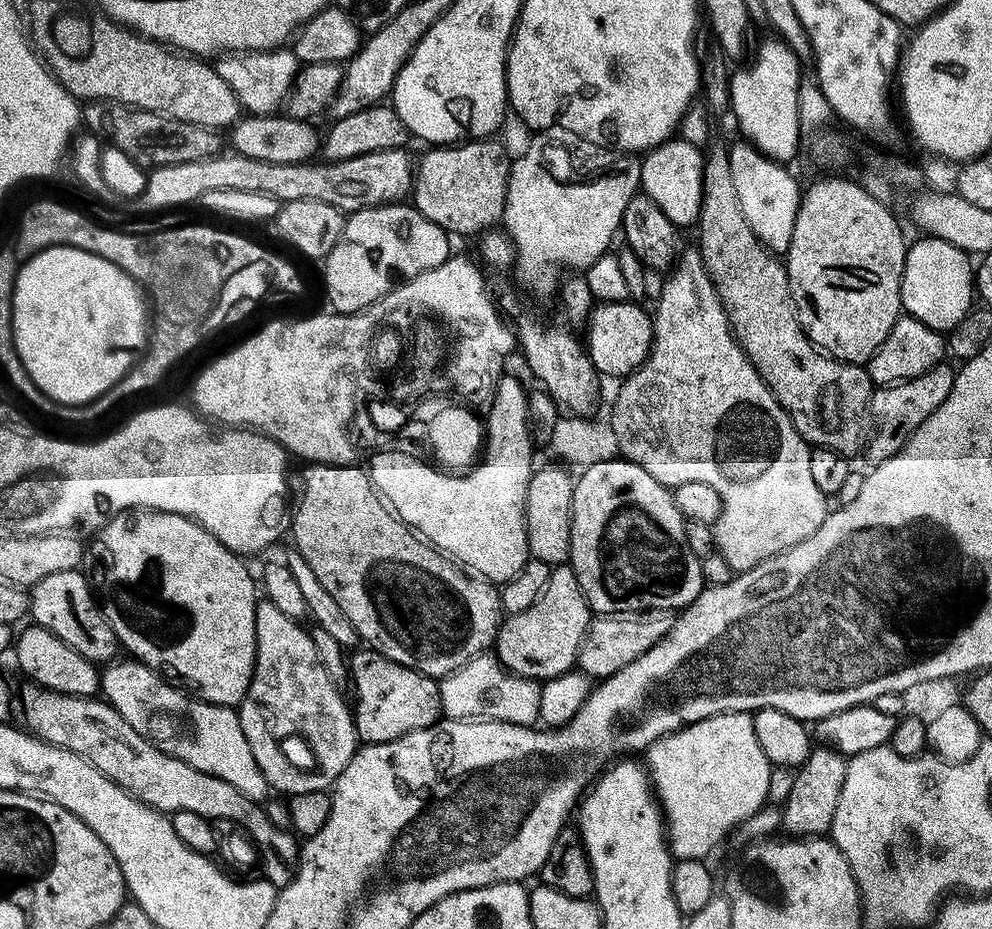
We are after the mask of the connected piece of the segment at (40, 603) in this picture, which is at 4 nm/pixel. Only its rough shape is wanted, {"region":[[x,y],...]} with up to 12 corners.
{"region":[[82,573],[31,585],[39,627],[100,666],[118,641]]}

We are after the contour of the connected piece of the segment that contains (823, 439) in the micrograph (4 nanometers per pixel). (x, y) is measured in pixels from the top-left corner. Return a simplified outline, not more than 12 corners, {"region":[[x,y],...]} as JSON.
{"region":[[704,152],[698,251],[732,336],[809,446],[861,451],[867,367],[804,333],[785,261]]}

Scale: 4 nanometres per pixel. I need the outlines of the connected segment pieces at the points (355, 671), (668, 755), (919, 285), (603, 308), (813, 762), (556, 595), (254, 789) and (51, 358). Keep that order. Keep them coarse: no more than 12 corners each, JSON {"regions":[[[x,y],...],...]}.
{"regions":[[[367,646],[346,664],[356,734],[385,744],[441,719],[440,685]],[[752,716],[645,751],[675,859],[707,859],[768,800]],[[908,244],[900,303],[947,334],[974,307],[969,253]],[[600,302],[582,337],[601,377],[629,376],[652,348],[639,303]],[[813,747],[782,802],[792,838],[831,833],[848,760]],[[571,563],[508,616],[502,667],[537,682],[573,671],[594,613]],[[139,660],[100,692],[167,756],[254,802],[270,787],[245,725]],[[114,262],[24,268],[16,355],[57,405],[133,367],[150,308]]]}

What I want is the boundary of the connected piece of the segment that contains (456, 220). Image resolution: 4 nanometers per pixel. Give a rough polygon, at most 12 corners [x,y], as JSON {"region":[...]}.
{"region":[[494,138],[434,146],[413,207],[449,235],[504,215],[511,155]]}

